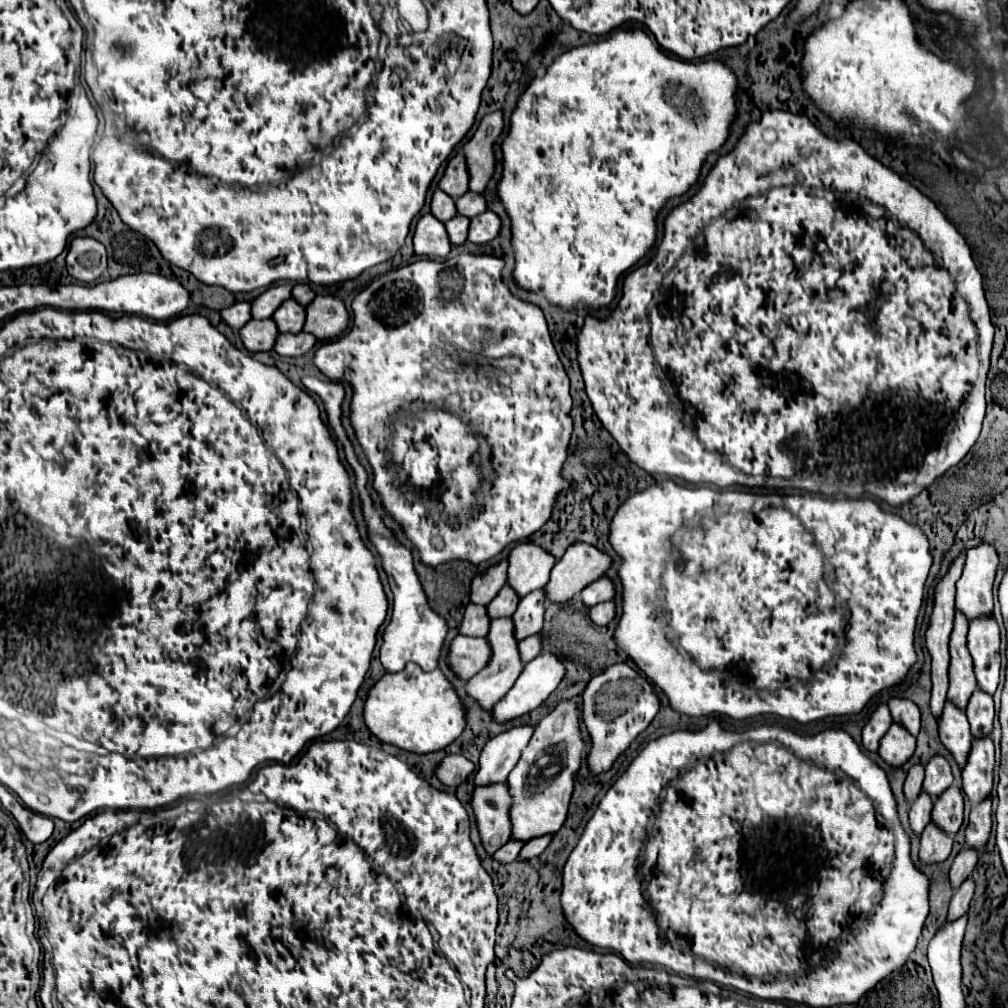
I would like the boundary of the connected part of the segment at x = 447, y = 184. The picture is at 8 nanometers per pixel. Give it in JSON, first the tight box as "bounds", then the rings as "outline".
{"bounds":[438,153,468,199],"outline":[[[462,153],[454,155],[448,161],[448,167],[446,167],[442,179],[438,181],[438,187],[456,199],[468,191],[468,169],[466,169],[466,161],[464,161]]]}

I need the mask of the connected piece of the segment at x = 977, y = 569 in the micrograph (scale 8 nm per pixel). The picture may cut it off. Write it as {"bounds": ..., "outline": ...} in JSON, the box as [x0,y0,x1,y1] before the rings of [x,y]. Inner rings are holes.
{"bounds":[956,543,998,623],"outline":[[[984,543],[968,551],[962,577],[956,583],[956,611],[960,611],[968,623],[992,615],[992,583],[996,567],[998,553],[992,545]]]}

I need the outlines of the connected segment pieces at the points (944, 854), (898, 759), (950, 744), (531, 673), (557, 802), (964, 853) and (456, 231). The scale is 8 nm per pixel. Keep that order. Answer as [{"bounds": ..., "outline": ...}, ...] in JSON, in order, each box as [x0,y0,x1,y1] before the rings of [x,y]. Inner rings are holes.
[{"bounds":[918,825,952,863],"outline":[[[928,825],[920,837],[918,857],[924,863],[942,863],[948,859],[952,849],[952,837],[942,833],[936,825]]]},{"bounds":[878,723,916,767],"outline":[[[892,723],[888,733],[880,741],[878,753],[888,765],[902,767],[914,755],[914,749],[916,749],[916,739],[902,725]]]},{"bounds":[940,701,972,767],"outline":[[[950,701],[946,703],[940,717],[940,741],[950,751],[954,761],[964,767],[972,747],[972,733],[966,721],[966,713],[960,713],[960,709],[956,709],[956,705],[952,705]]]},{"bounds":[492,653,566,723],"outline":[[[540,653],[534,661],[524,665],[524,669],[518,675],[518,681],[514,683],[514,687],[506,693],[506,697],[502,697],[502,701],[498,701],[492,707],[494,723],[508,723],[512,719],[518,719],[518,717],[530,713],[530,711],[534,711],[536,707],[540,707],[548,699],[548,695],[558,687],[564,673],[566,673],[566,669],[564,669],[564,663],[562,663],[560,657],[556,657],[552,653]]]},{"bounds":[506,701,584,841],"outline":[[[572,701],[558,703],[558,707],[538,723],[516,769],[508,775],[506,785],[512,797],[512,839],[530,841],[534,837],[552,835],[562,827],[572,797],[574,775],[584,759],[584,741],[580,737],[578,719],[580,713]]]},{"bounds":[950,849,978,891],"outline":[[[962,849],[958,853],[958,857],[954,859],[952,869],[950,869],[950,885],[952,885],[954,891],[958,889],[958,885],[962,885],[962,881],[966,881],[970,877],[970,873],[974,871],[976,861],[978,861],[978,853],[976,851]]]},{"bounds":[446,215,470,245],"outline":[[[460,215],[452,217],[450,221],[446,221],[446,233],[448,233],[452,245],[462,245],[462,243],[466,243],[468,225],[470,225],[470,219],[468,219],[468,217],[460,217]]]}]

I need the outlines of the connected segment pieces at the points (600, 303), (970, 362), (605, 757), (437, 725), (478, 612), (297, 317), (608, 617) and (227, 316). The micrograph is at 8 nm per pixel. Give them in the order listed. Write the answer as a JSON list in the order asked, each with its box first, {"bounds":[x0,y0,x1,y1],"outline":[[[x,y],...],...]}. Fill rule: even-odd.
[{"bounds":[496,25,738,313],"outline":[[[622,25],[598,43],[578,45],[556,57],[546,75],[532,79],[518,97],[510,131],[502,141],[502,179],[496,195],[510,217],[516,257],[512,277],[518,287],[544,295],[562,311],[576,311],[582,305],[596,313],[608,307],[616,297],[620,275],[654,247],[656,219],[666,201],[686,195],[698,183],[708,153],[726,143],[736,117],[736,95],[738,79],[728,65],[716,59],[690,63],[668,57],[642,27]],[[678,85],[690,89],[698,101]]]},{"bounds":[578,111,994,507],"outline":[[[766,111],[760,121],[746,127],[736,149],[718,159],[702,189],[668,215],[660,247],[644,265],[626,275],[622,299],[612,315],[606,319],[586,317],[578,333],[578,363],[598,419],[620,449],[650,475],[670,475],[690,483],[714,483],[722,489],[736,483],[798,489],[798,481],[792,481],[792,477],[806,477],[808,493],[878,497],[898,507],[944,471],[958,465],[976,443],[986,411],[984,389],[992,337],[994,327],[982,289],[982,275],[972,261],[964,237],[944,213],[914,185],[870,157],[856,141],[830,139],[808,117],[788,111]],[[958,285],[968,285],[968,293],[958,289]],[[782,461],[796,465],[796,473],[788,481],[780,481]]]},{"bounds":[582,663,660,777],"outline":[[[618,663],[592,677],[582,693],[582,721],[590,735],[592,747],[586,755],[592,777],[612,769],[614,761],[630,747],[630,743],[650,725],[660,709],[652,683],[626,663]]]},{"bounds":[364,663,466,753],"outline":[[[408,663],[400,673],[382,675],[368,691],[364,703],[364,723],[380,741],[410,753],[440,751],[448,747],[466,725],[464,709],[446,677],[438,669],[424,673],[414,663]]]},{"bounds":[458,603,490,637],"outline":[[[470,603],[464,611],[464,619],[458,631],[460,635],[468,635],[468,637],[484,637],[488,633],[488,627],[490,627],[490,619],[486,615],[486,607]]]},{"bounds":[274,299,306,333],"outline":[[[286,299],[276,311],[274,311],[274,323],[280,333],[300,333],[304,327],[306,311],[302,305],[298,305],[292,299]]]},{"bounds":[588,601,616,627],"outline":[[[606,601],[606,603],[598,603],[594,607],[588,609],[588,617],[592,619],[594,625],[598,627],[604,627],[608,625],[612,619],[614,619],[616,611],[614,611],[614,601]]]},{"bounds":[222,301,252,331],"outline":[[[246,301],[242,303],[234,303],[226,309],[222,309],[222,319],[226,321],[226,325],[234,331],[240,331],[252,317],[250,317],[250,305]]]}]

